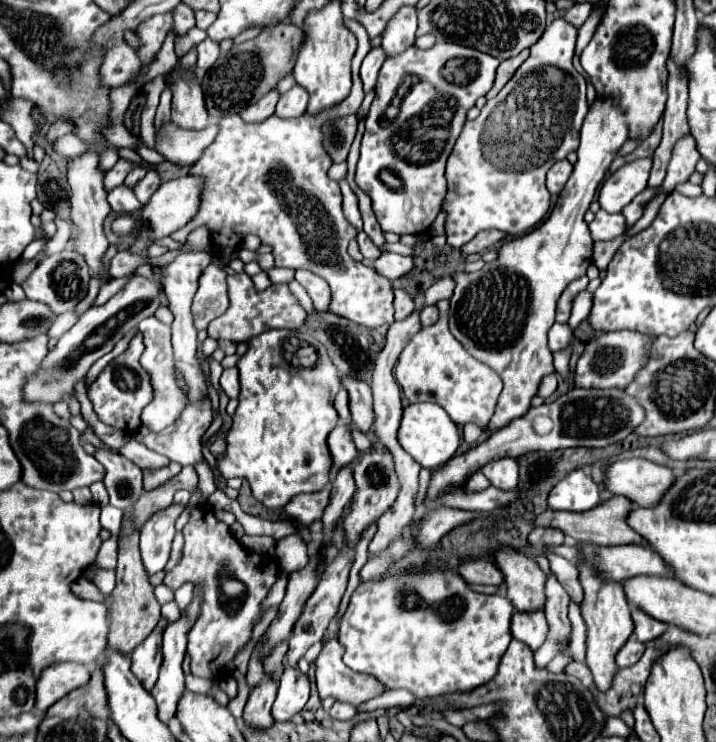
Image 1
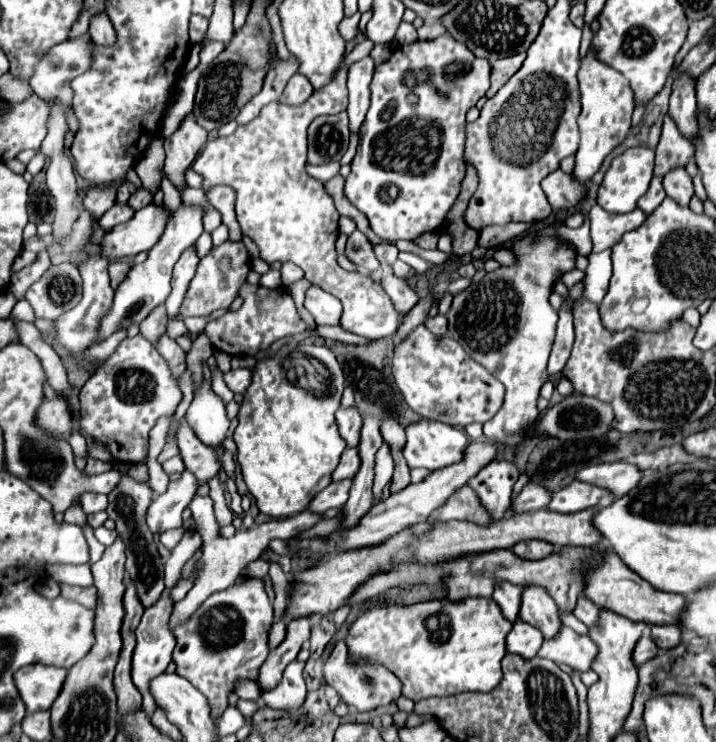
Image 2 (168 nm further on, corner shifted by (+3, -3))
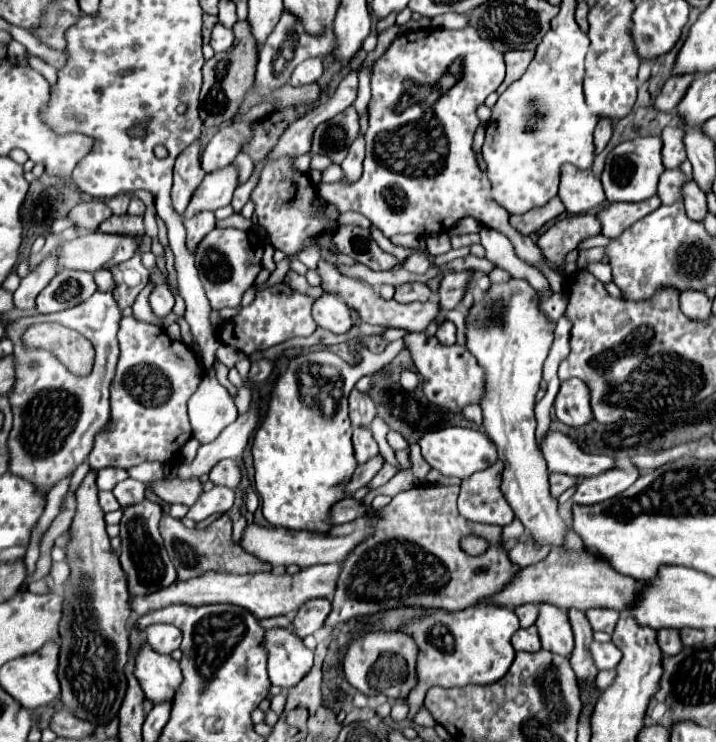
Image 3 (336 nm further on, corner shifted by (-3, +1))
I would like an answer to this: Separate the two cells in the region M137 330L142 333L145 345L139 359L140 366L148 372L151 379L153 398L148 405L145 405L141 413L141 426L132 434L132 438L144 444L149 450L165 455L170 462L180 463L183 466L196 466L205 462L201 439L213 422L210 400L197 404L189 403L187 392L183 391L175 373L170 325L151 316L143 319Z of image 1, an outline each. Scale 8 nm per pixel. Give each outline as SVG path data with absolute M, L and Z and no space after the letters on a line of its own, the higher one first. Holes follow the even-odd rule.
M151 316L143 319L137 330L142 333L145 345L144 352L139 359L140 366L145 369L145 372L148 372L153 387L152 401L145 405L141 413L141 425L145 425L150 430L159 431L166 429L182 416L184 409L187 409L189 400L187 392L183 391L175 373L171 326L162 323L155 316Z
M204 400L204 402L197 404L189 403L187 404L187 409L184 409L182 416L176 419L175 423L166 427L166 429L155 431L148 429L145 425L141 425L137 432L132 434L132 438L144 444L149 450L159 453L159 455L165 455L165 457L170 459L170 462L180 463L183 466L196 466L198 463L205 462L202 455L203 444L201 439L212 424L212 420L210 400Z

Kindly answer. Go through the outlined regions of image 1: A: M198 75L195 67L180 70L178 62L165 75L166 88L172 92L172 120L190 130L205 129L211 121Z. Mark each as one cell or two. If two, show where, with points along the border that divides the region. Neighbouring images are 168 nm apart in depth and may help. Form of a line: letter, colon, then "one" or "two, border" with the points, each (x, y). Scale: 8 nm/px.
A: one

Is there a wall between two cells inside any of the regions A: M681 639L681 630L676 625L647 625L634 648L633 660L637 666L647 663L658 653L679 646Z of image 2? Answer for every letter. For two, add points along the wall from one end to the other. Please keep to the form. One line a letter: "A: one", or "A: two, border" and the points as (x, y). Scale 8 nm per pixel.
A: two, border (650, 625), (650, 637), (661, 651)

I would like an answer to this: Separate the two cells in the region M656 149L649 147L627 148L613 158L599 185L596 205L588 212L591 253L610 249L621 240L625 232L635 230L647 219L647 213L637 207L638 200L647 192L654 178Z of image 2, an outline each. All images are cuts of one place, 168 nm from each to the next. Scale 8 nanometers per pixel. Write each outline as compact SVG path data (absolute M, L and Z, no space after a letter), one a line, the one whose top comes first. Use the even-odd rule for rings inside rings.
M649 147L627 148L625 152L613 158L605 172L605 178L599 185L596 205L607 212L625 214L637 207L638 200L647 192L654 178L656 149Z
M595 205L588 212L590 238L592 242L591 253L610 249L621 240L625 232L635 230L647 219L647 213L639 207L625 214L607 212L601 206Z

